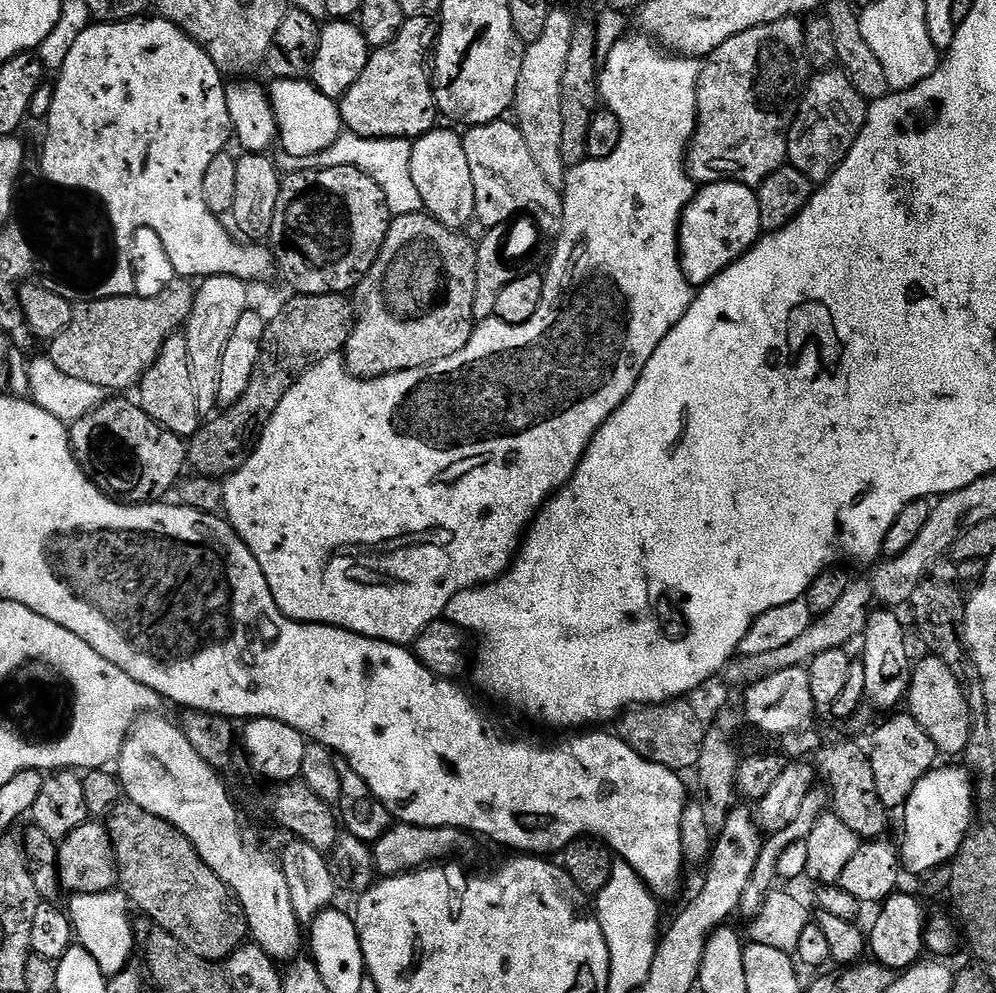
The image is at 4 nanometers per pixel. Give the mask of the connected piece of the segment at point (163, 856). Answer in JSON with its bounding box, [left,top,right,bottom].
[106,799,249,961]

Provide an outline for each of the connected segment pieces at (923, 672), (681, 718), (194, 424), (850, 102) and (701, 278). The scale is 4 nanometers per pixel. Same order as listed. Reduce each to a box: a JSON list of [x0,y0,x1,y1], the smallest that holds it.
[[906,654,974,757],[618,698,705,770],[138,334,202,438],[787,70,869,185],[680,180,760,286]]

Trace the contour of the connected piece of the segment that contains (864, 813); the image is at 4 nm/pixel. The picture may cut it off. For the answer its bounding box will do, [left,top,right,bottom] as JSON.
[818,744,890,842]

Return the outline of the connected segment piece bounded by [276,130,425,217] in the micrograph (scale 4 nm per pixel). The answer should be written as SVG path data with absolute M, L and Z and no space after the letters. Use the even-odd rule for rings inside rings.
M346 130L331 146L317 155L299 158L282 152L277 155L276 161L279 170L286 174L306 169L319 170L332 169L334 166L354 166L370 178L374 178L374 182L378 182L378 186L382 188L382 194L386 194L386 206L392 211L393 217L397 217L425 211L422 194L418 194L418 186L414 185L414 178L410 175L411 157L411 140L362 138Z

